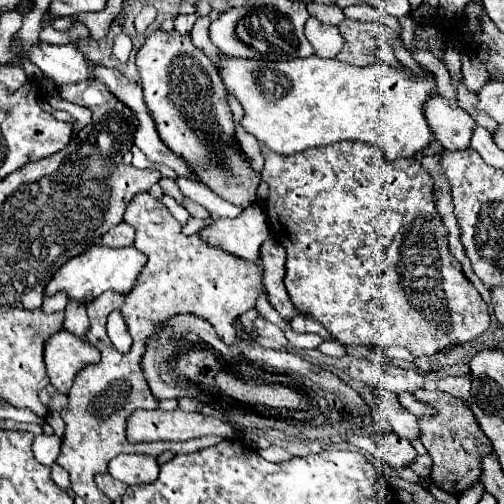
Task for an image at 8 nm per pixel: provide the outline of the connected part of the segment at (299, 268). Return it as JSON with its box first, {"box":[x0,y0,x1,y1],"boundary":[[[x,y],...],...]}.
{"box":[262,142,490,356],"boundary":[[[338,142],[332,146],[310,148],[298,154],[282,156],[270,148],[262,148],[262,156],[266,160],[262,170],[262,180],[270,186],[270,194],[266,200],[266,212],[272,226],[274,238],[286,248],[286,278],[284,284],[294,306],[312,318],[316,318],[326,330],[334,334],[334,338],[342,344],[364,344],[364,346],[404,346],[414,356],[432,356],[444,348],[464,344],[474,336],[480,336],[490,326],[488,308],[478,294],[478,290],[466,280],[460,262],[450,254],[448,248],[448,230],[442,224],[442,216],[434,204],[434,180],[422,168],[416,158],[400,158],[400,160],[386,160],[382,156],[382,148],[374,148],[362,142]]]}

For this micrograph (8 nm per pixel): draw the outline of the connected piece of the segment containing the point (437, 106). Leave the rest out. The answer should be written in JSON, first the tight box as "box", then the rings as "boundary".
{"box":[426,94,476,150],"boundary":[[[436,94],[426,102],[426,118],[434,138],[446,150],[462,150],[470,146],[476,122],[456,104],[450,104],[446,98]]]}

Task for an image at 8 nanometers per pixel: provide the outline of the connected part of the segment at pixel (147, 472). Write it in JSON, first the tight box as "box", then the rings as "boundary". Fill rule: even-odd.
{"box":[108,454,158,484],"boundary":[[[120,454],[110,460],[108,472],[124,484],[148,484],[158,478],[158,462],[146,454]]]}

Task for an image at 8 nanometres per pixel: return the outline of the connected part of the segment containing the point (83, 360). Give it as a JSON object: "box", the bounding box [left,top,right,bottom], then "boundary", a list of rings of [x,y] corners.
{"box":[44,332,100,394],"boundary":[[[58,332],[46,342],[44,362],[50,382],[58,392],[68,394],[74,376],[86,364],[94,364],[100,360],[98,348],[94,348],[86,338],[74,336],[72,332]]]}

